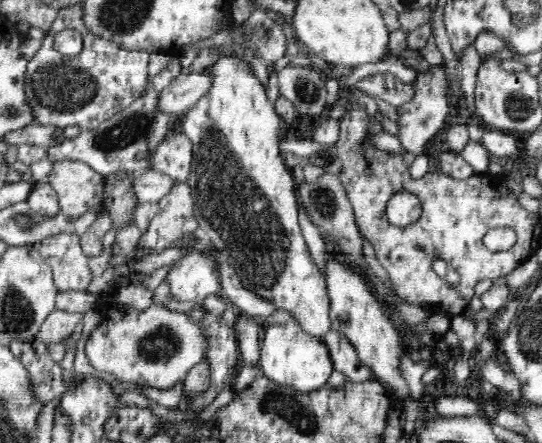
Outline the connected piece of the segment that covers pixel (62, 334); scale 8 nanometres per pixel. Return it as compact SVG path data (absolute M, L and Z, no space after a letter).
M54 309L44 323L40 325L40 331L36 333L36 339L48 343L65 343L68 341L70 335L74 333L74 327L81 321L83 314L79 313L66 313Z

